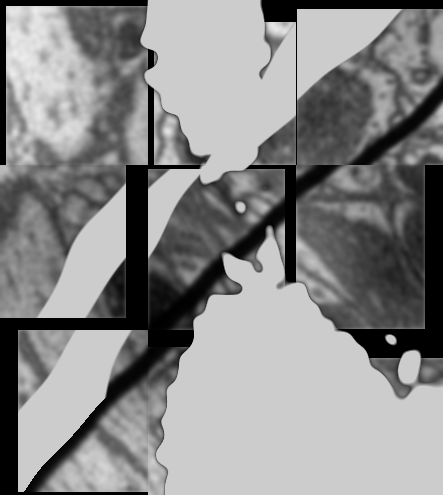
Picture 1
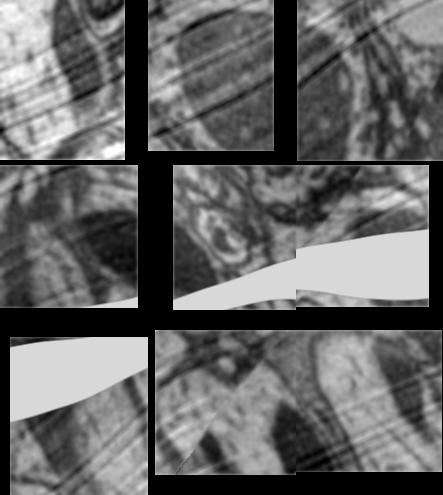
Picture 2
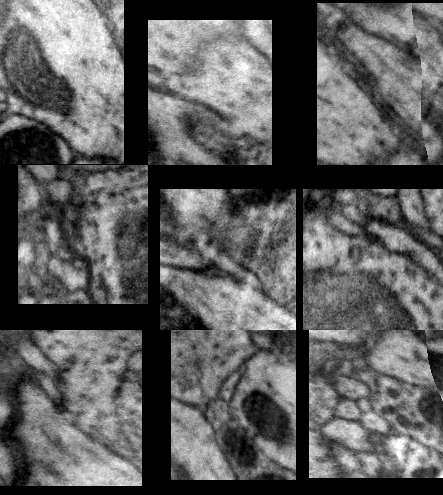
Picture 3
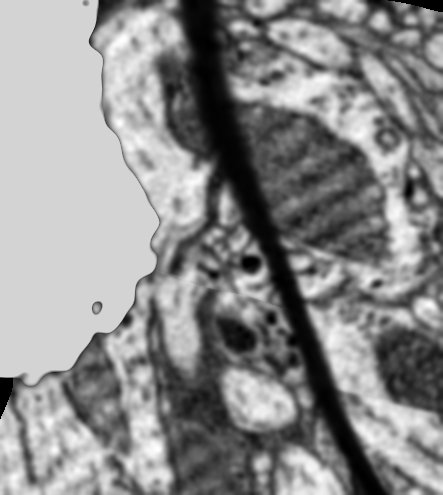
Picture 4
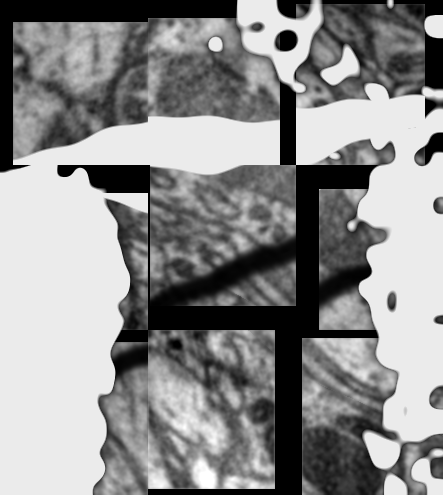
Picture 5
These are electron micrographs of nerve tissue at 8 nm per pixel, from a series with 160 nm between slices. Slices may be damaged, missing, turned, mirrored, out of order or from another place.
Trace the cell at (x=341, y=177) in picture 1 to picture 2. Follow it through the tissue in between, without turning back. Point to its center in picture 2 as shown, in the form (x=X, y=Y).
(x=413, y=173)

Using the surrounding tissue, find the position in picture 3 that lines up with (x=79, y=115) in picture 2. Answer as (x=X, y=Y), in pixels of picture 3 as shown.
(x=33, y=44)

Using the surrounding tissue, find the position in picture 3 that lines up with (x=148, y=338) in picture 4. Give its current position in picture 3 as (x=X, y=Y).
(x=22, y=336)

